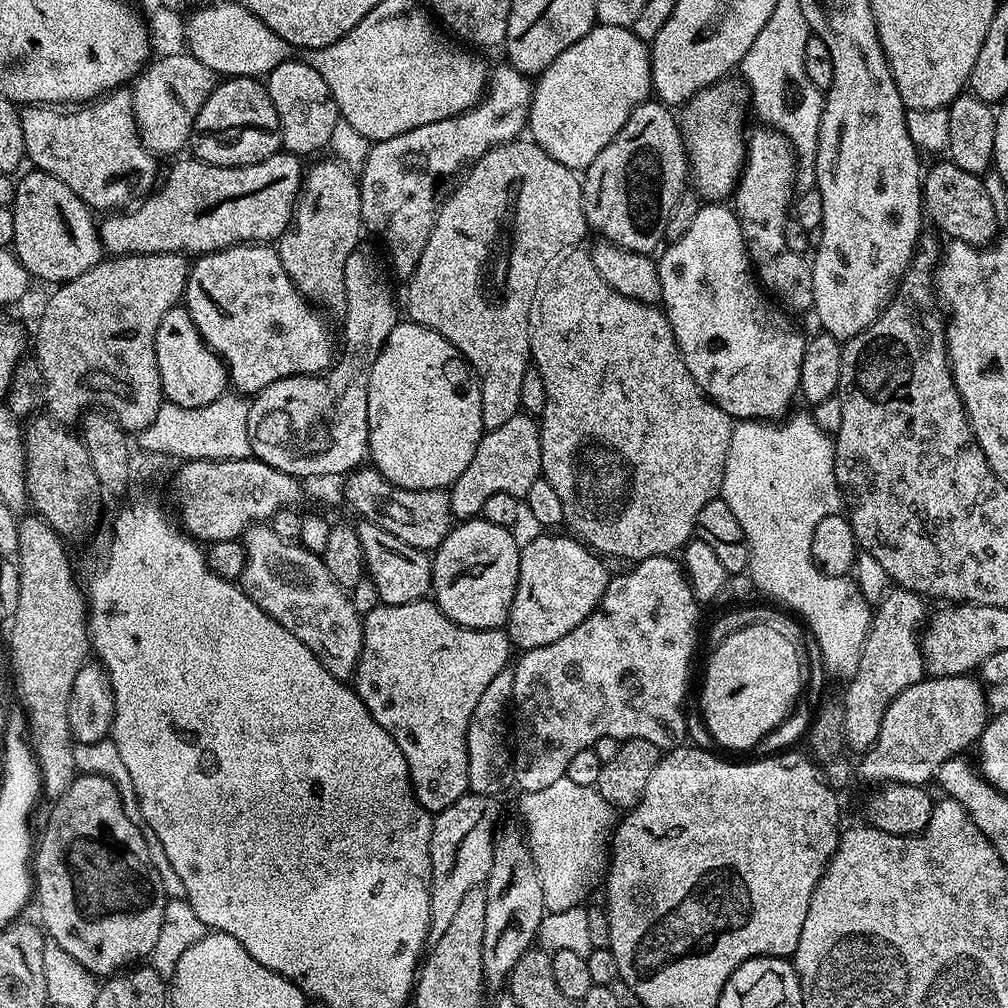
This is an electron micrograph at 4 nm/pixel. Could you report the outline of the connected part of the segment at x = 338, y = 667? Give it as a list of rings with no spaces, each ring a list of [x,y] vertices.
[[[264,522],[249,524],[244,531],[242,543],[246,550],[246,566],[238,583],[245,594],[276,622],[286,626],[294,638],[301,640],[318,657],[322,666],[334,674],[334,678],[351,681],[356,675],[360,651],[364,645],[362,617],[354,610],[351,595],[345,588],[338,586],[334,578],[330,578],[330,570],[326,570],[323,559],[295,540],[278,538],[278,534],[274,534],[274,530]]]

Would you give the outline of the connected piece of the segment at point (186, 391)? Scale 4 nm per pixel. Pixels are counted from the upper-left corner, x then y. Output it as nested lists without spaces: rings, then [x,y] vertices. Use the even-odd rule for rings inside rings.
[[[177,306],[166,310],[162,322],[158,322],[158,334],[154,338],[154,354],[158,358],[158,374],[162,378],[164,399],[169,404],[176,404],[179,408],[210,406],[210,402],[222,398],[229,391],[228,367],[220,355],[212,351],[212,345],[204,340],[204,333],[198,330],[198,326],[194,326],[187,307]]]

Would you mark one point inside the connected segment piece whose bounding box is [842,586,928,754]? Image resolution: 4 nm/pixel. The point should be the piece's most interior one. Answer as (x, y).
(892, 660)

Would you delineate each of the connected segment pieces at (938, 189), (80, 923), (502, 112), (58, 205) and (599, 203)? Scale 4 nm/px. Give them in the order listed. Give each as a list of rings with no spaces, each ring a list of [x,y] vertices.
[[[947,158],[941,160],[941,164],[934,165],[929,172],[927,169],[922,176],[922,203],[927,219],[931,223],[933,220],[949,241],[961,240],[975,248],[991,244],[1001,235],[1002,226],[983,179],[954,166]]]
[[[77,775],[70,787],[62,795],[55,797],[52,813],[48,816],[48,825],[44,833],[38,836],[38,843],[34,848],[34,900],[40,903],[40,920],[47,939],[58,942],[70,958],[92,973],[97,978],[107,978],[116,975],[121,970],[127,970],[141,962],[147,961],[152,955],[154,946],[158,943],[158,934],[162,931],[162,918],[164,917],[164,905],[166,893],[160,884],[160,873],[157,865],[152,865],[152,856],[148,853],[148,844],[144,841],[145,833],[141,825],[132,824],[124,813],[123,803],[120,800],[119,792],[110,778],[93,775]]]
[[[501,62],[497,68],[491,69],[487,89],[480,101],[475,104],[470,110],[466,110],[462,114],[457,116],[451,116],[446,118],[442,122],[430,122],[426,126],[418,126],[414,130],[406,130],[406,134],[398,134],[394,138],[386,138],[385,140],[377,140],[371,145],[368,152],[368,157],[364,162],[363,168],[358,172],[358,183],[360,185],[360,201],[362,202],[362,218],[360,219],[361,225],[365,229],[368,228],[377,236],[378,239],[384,243],[384,248],[388,251],[388,256],[392,259],[392,268],[397,272],[401,278],[407,278],[414,274],[414,270],[418,266],[418,258],[422,258],[422,250],[426,250],[426,238],[430,238],[430,230],[434,226],[436,221],[436,213],[442,203],[442,198],[447,197],[450,192],[450,188],[447,188],[444,183],[455,174],[456,171],[467,169],[469,166],[475,164],[478,158],[482,158],[482,154],[489,152],[494,146],[499,144],[508,144],[510,141],[517,139],[527,129],[528,115],[532,109],[532,89],[534,87],[533,81],[529,77],[523,76],[517,68],[513,68],[511,64],[507,62]]]
[[[28,170],[21,180],[15,181],[15,185],[16,193],[10,205],[14,214],[14,238],[11,247],[30,277],[37,281],[49,280],[52,286],[59,286],[78,278],[78,274],[86,274],[86,270],[100,263],[105,251],[100,242],[97,217],[92,217],[95,216],[93,209],[82,202],[82,198],[78,198],[78,194],[74,194],[74,190],[66,186],[66,182],[39,170]]]
[[[656,98],[639,104],[606,150],[583,173],[584,213],[589,229],[600,232],[596,234],[617,248],[652,254],[665,243],[666,218],[685,192],[690,176],[684,134],[672,112],[669,105]]]

